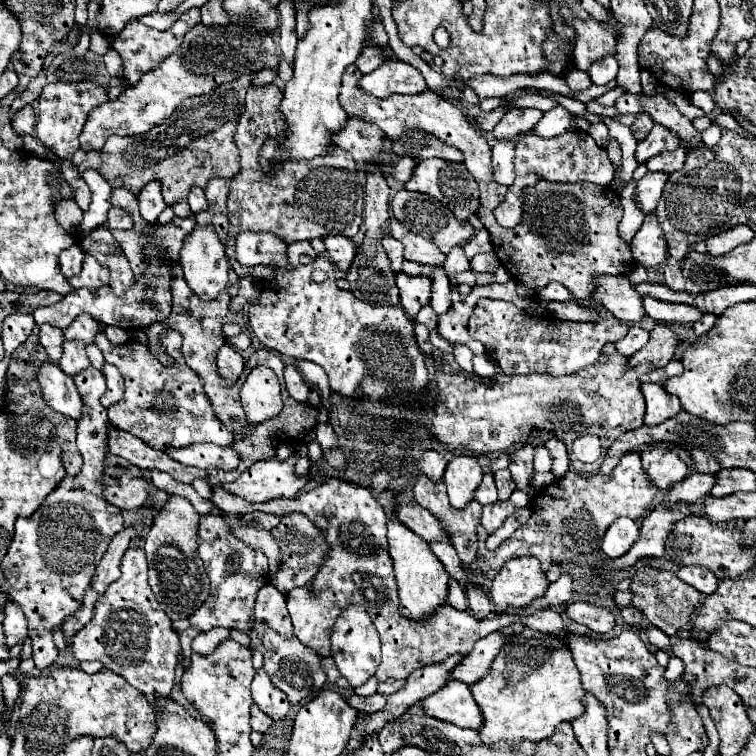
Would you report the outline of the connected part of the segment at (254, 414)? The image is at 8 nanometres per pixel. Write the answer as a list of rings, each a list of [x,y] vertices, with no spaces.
[[[252,368],[240,392],[250,428],[276,416],[282,410],[280,384],[276,374],[266,368]]]

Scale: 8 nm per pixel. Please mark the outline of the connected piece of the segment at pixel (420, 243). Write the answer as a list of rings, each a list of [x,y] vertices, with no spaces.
[[[392,218],[392,224],[390,224],[390,234],[400,240],[404,246],[406,246],[406,260],[414,260],[414,262],[422,262],[422,264],[430,264],[430,266],[436,266],[436,264],[444,264],[446,260],[446,254],[442,254],[432,242],[424,240],[422,236],[414,236],[412,232],[408,232],[398,220]]]

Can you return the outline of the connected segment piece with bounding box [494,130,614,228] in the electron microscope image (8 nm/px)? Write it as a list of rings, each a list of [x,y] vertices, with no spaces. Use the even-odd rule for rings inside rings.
[[[572,130],[572,132],[564,132],[556,138],[538,138],[532,134],[524,134],[520,136],[518,144],[516,144],[516,158],[514,158],[514,170],[516,170],[516,180],[514,184],[508,188],[506,200],[494,210],[496,220],[506,226],[512,228],[520,222],[520,206],[522,206],[522,188],[524,186],[532,186],[538,180],[552,180],[552,182],[592,182],[592,184],[600,184],[606,186],[612,180],[612,162],[606,154],[606,148],[598,146],[594,142],[594,138],[584,132],[584,130]]]

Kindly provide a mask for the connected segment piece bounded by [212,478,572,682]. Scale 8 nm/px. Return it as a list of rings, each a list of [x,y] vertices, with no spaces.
[[[327,478],[318,488],[306,492],[300,498],[276,498],[264,504],[246,504],[244,500],[230,496],[222,488],[212,490],[212,502],[232,514],[248,514],[254,510],[270,512],[284,516],[288,512],[302,512],[306,514],[316,526],[322,528],[328,540],[328,556],[320,572],[312,578],[312,586],[300,586],[286,594],[288,612],[292,618],[294,634],[300,642],[308,648],[320,652],[320,656],[330,656],[330,636],[332,624],[344,612],[344,608],[352,604],[360,604],[366,608],[368,616],[372,618],[380,640],[382,640],[382,662],[376,670],[376,678],[380,682],[388,678],[406,678],[416,668],[424,668],[428,664],[440,664],[448,656],[456,654],[470,654],[476,640],[498,631],[504,626],[519,621],[520,616],[529,616],[544,606],[564,606],[568,604],[572,595],[572,574],[562,572],[562,576],[548,586],[546,596],[532,602],[532,606],[525,608],[520,614],[486,619],[484,622],[476,620],[468,610],[456,610],[450,604],[444,604],[436,616],[428,616],[428,620],[404,620],[400,616],[400,598],[396,592],[396,578],[392,576],[392,558],[388,556],[388,540],[386,540],[386,514],[382,504],[370,494],[368,488],[346,482],[340,478]]]

